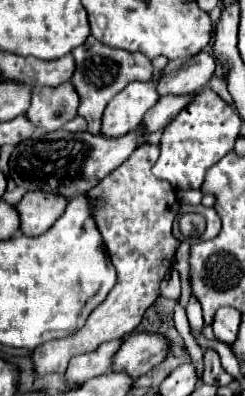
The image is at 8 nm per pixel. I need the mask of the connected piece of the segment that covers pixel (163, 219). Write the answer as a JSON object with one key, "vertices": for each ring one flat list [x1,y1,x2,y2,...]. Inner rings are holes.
{"vertices":[[142,142,120,168,116,168,88,192,88,198,94,200,92,218,104,238,118,280,108,298,88,316,86,326,66,338,50,340,48,344,42,344,34,350,32,360,38,376,50,372,66,372,72,356,92,352,102,342,128,336,140,326,144,312,158,300,160,282,172,270,170,266,180,246,180,240,172,234,172,224,180,210,176,192,170,184,166,184,166,180,158,180,150,172,158,160,158,152,158,144]]}

